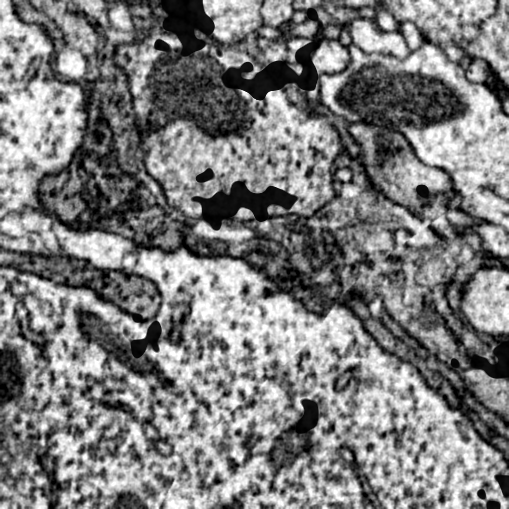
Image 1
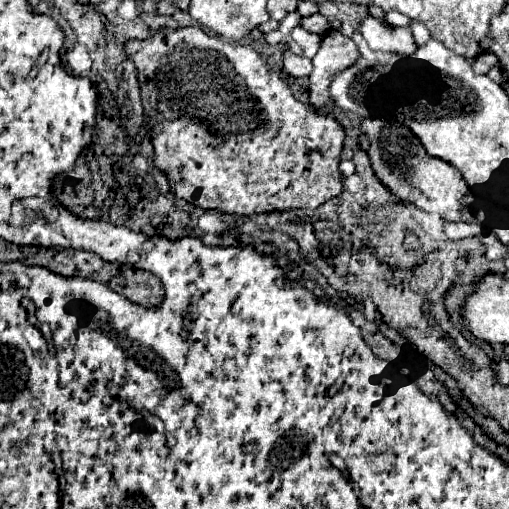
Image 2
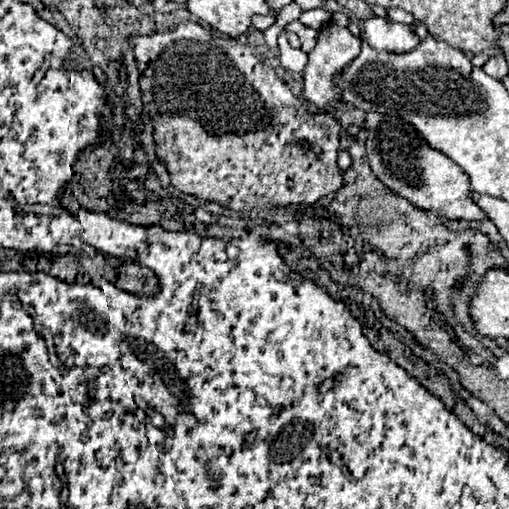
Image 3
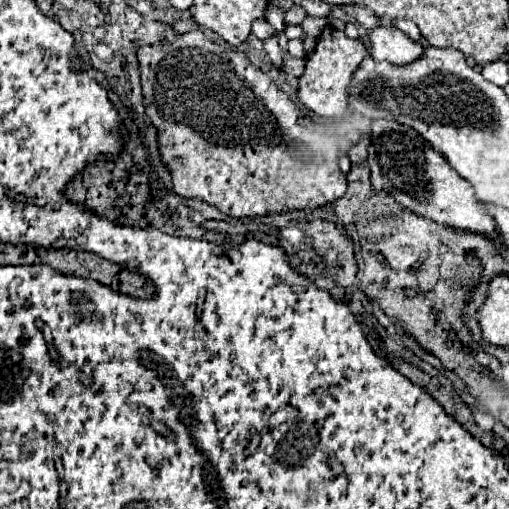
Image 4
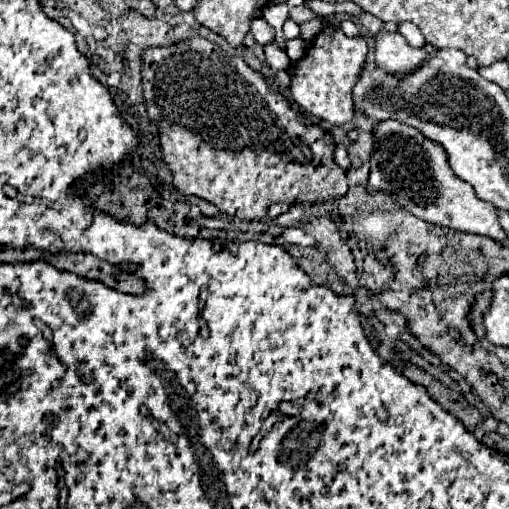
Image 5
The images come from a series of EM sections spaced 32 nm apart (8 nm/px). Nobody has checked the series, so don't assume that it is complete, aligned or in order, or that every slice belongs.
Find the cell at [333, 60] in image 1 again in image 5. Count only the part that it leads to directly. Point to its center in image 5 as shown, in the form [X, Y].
[330, 67]

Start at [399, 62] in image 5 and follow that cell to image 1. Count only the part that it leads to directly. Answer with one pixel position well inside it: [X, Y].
[366, 34]

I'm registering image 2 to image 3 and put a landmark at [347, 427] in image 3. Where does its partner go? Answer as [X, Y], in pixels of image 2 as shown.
[349, 433]

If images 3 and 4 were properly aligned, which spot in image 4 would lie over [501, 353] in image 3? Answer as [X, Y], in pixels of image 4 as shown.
[503, 359]

